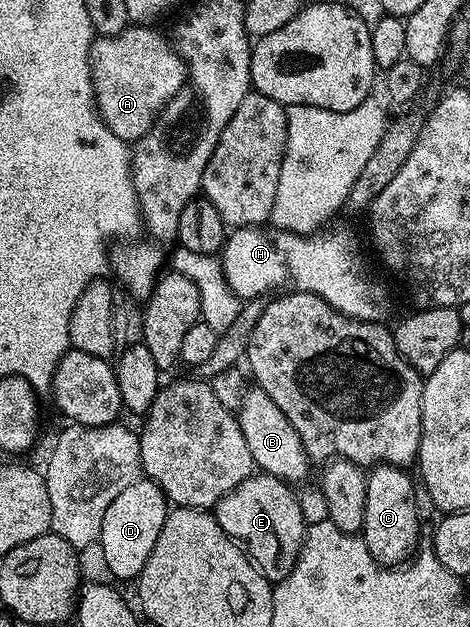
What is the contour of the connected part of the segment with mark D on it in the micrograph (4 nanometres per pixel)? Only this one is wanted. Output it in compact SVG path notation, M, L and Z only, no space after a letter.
M147 478L131 483L107 506L101 522L98 549L104 555L105 566L118 579L135 581L139 577L146 566L146 558L150 558L150 550L154 550L154 542L158 542L158 534L162 534L169 511L170 502L164 497L163 490Z

